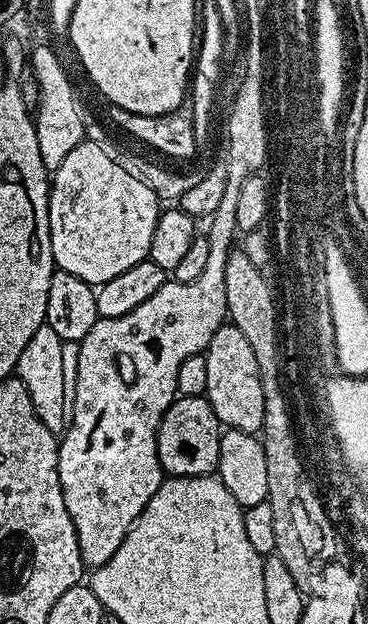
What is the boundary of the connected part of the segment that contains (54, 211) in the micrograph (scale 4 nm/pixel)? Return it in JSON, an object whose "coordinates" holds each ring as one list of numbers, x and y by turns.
{"coordinates":[[91,138,84,139,82,144,73,146,73,151,49,180,47,217,56,269,73,274,92,286,109,282,117,278,117,274,125,274,129,266,137,266,150,257,153,230,157,230,160,211,161,201,149,185,121,170,116,157,110,156,101,145,94,144]]}

